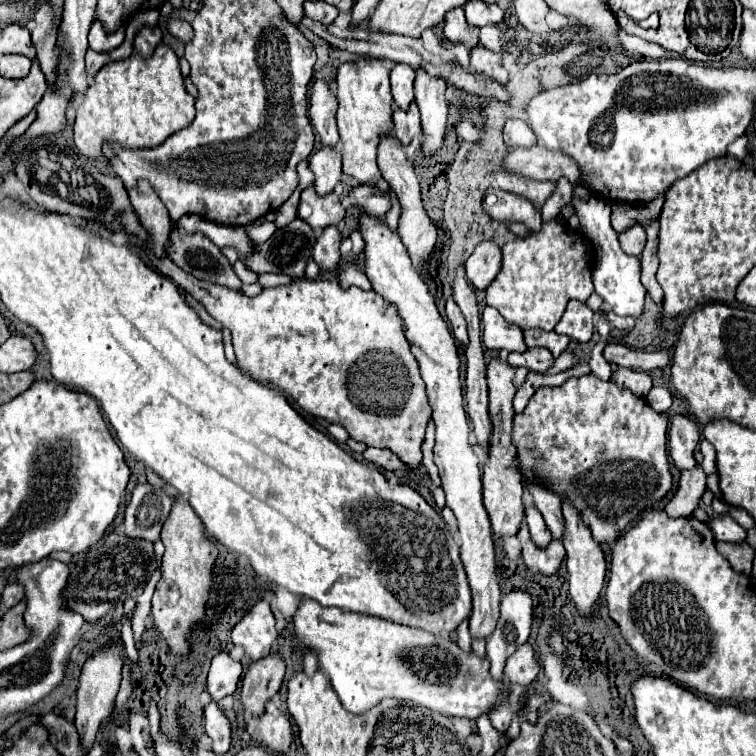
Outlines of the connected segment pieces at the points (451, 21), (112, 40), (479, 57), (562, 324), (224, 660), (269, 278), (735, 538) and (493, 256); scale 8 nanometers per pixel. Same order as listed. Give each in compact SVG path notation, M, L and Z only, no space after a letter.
M456 8L456 10L452 10L452 12L446 14L444 36L450 42L460 42L460 44L466 44L470 48L474 48L478 44L478 28L470 26L466 22L464 8Z
M94 20L92 28L90 28L90 34L88 34L88 40L90 40L90 48L96 50L96 52L110 52L114 48L118 48L124 40L124 26L118 28L116 32L104 32L102 24L98 20Z
M476 46L472 50L472 58L470 58L470 70L478 72L478 74L486 74L490 78L494 78L500 84L506 84L506 70L502 66L502 56L490 52L484 46Z
M570 300L564 316L560 318L560 322L556 324L554 330L558 334L566 334L578 342L588 342L592 338L592 330L594 330L592 316L594 316L594 312L586 304L578 302L578 300Z
M220 652L212 658L212 666L208 672L208 692L212 700L222 700L224 696L234 694L238 680L242 676L242 664L232 660L228 652Z
M262 274L258 282L262 284L262 288L272 288L282 284L292 284L292 278L288 274Z
M718 516L712 520L712 532L718 540L744 544L746 542L746 530L738 526L730 516Z
M482 242L466 260L466 278L476 290L486 290L502 268L502 250L494 242Z

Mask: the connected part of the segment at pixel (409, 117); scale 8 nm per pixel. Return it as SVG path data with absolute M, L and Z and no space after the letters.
M412 104L408 112L394 110L392 118L394 118L394 128L396 128L396 138L400 140L400 144L408 146L412 140L416 140L422 134L420 114L418 114L418 106L416 104Z

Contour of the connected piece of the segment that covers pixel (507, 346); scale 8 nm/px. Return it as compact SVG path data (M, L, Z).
M486 306L482 312L482 342L488 350L508 350L508 352L526 352L522 328L506 322L496 308Z

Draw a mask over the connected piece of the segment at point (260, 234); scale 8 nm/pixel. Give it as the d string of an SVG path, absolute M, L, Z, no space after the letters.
M262 222L260 226L246 226L246 232L248 236L256 242L256 244L262 244L270 238L270 234L274 234L276 226L272 222Z

